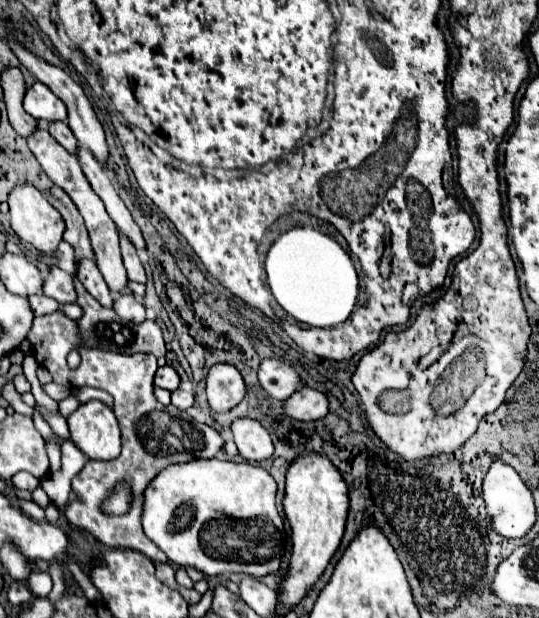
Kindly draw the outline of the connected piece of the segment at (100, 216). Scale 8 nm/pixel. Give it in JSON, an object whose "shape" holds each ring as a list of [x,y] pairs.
{"shape":[[[37,120],[37,128],[27,136],[27,144],[31,148],[31,152],[35,154],[35,158],[39,160],[41,168],[47,172],[47,176],[53,180],[53,184],[61,186],[69,196],[71,200],[75,202],[75,206],[79,208],[83,220],[85,220],[85,226],[89,230],[89,238],[91,238],[91,246],[93,246],[93,252],[95,252],[95,262],[109,286],[109,290],[113,294],[119,294],[125,286],[127,286],[127,272],[125,272],[125,266],[123,266],[123,260],[121,260],[121,250],[119,250],[119,230],[115,226],[115,222],[109,218],[103,202],[99,200],[99,196],[93,192],[91,184],[87,182],[77,158],[73,154],[69,154],[51,134],[49,130],[45,128],[45,122],[43,120]]]}

